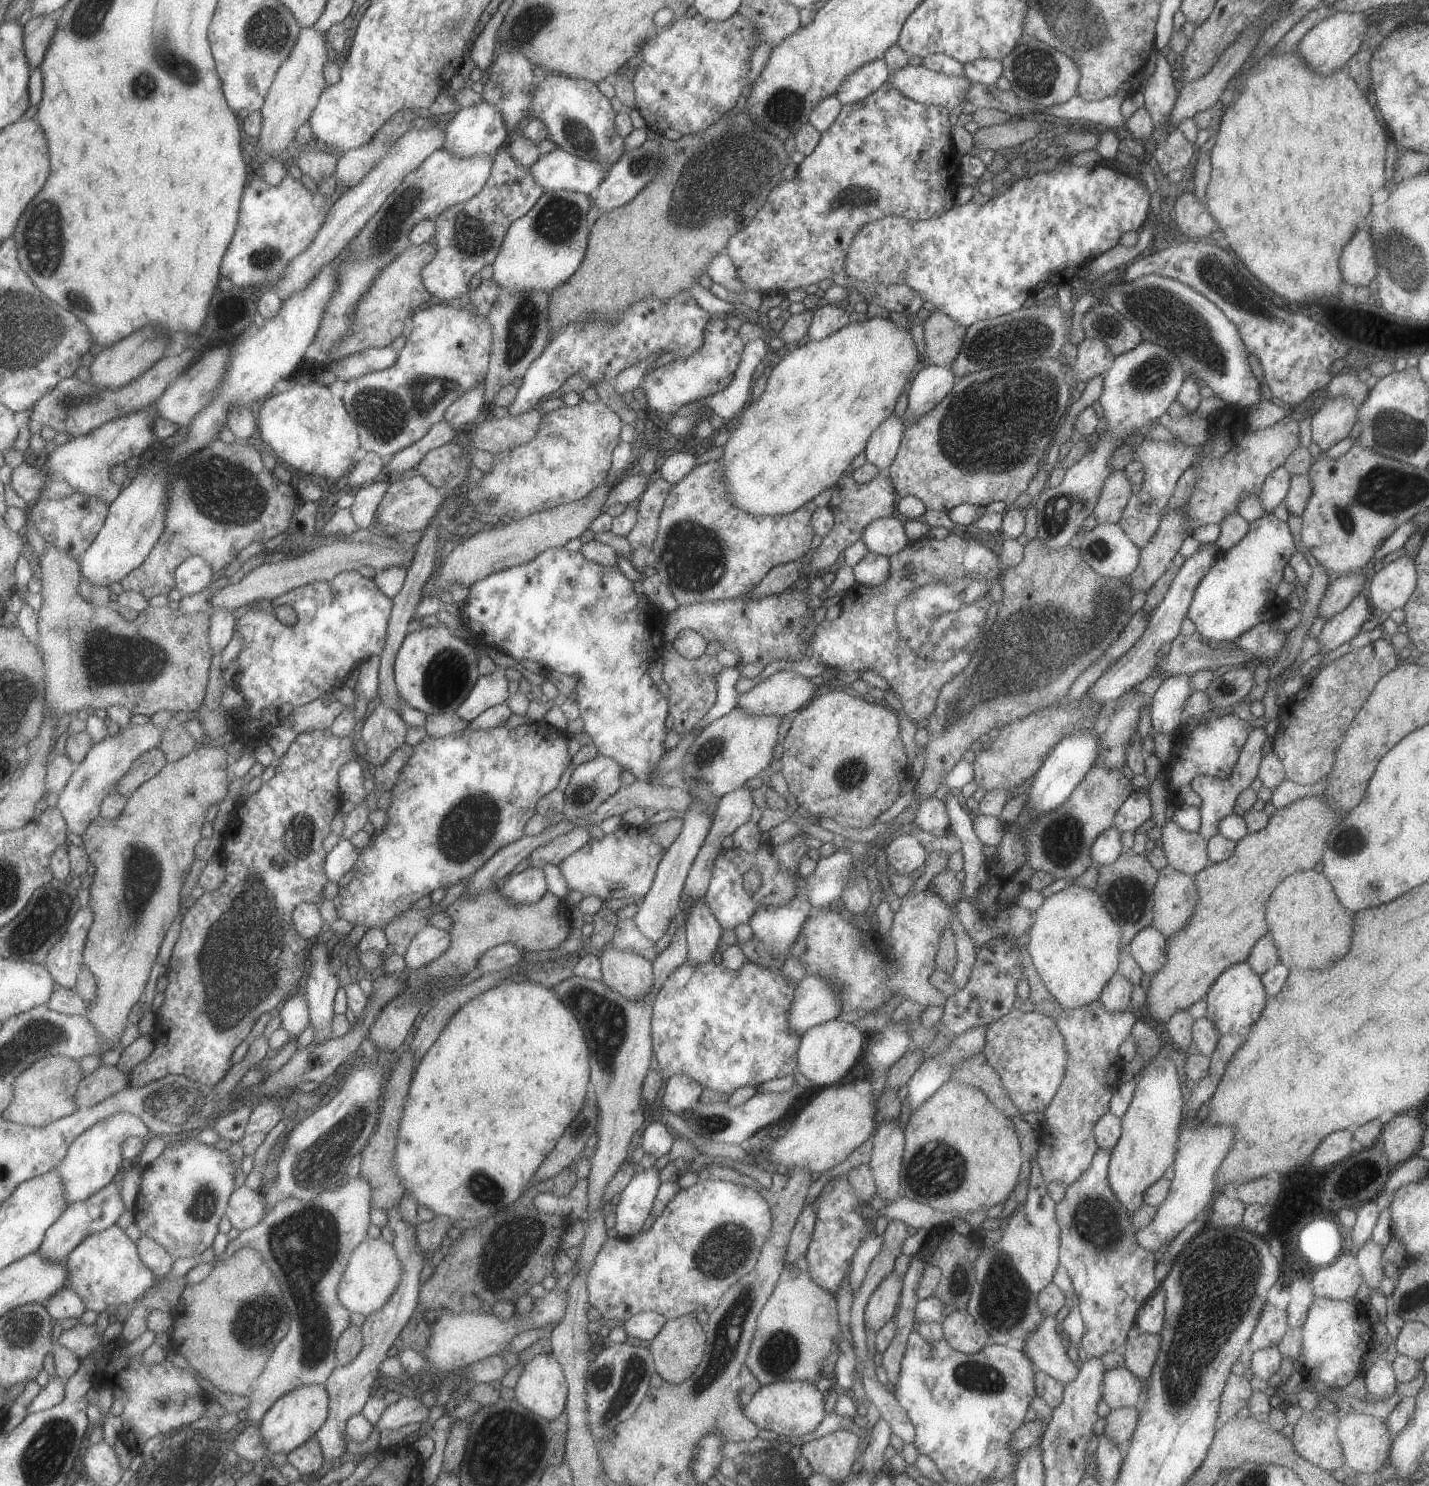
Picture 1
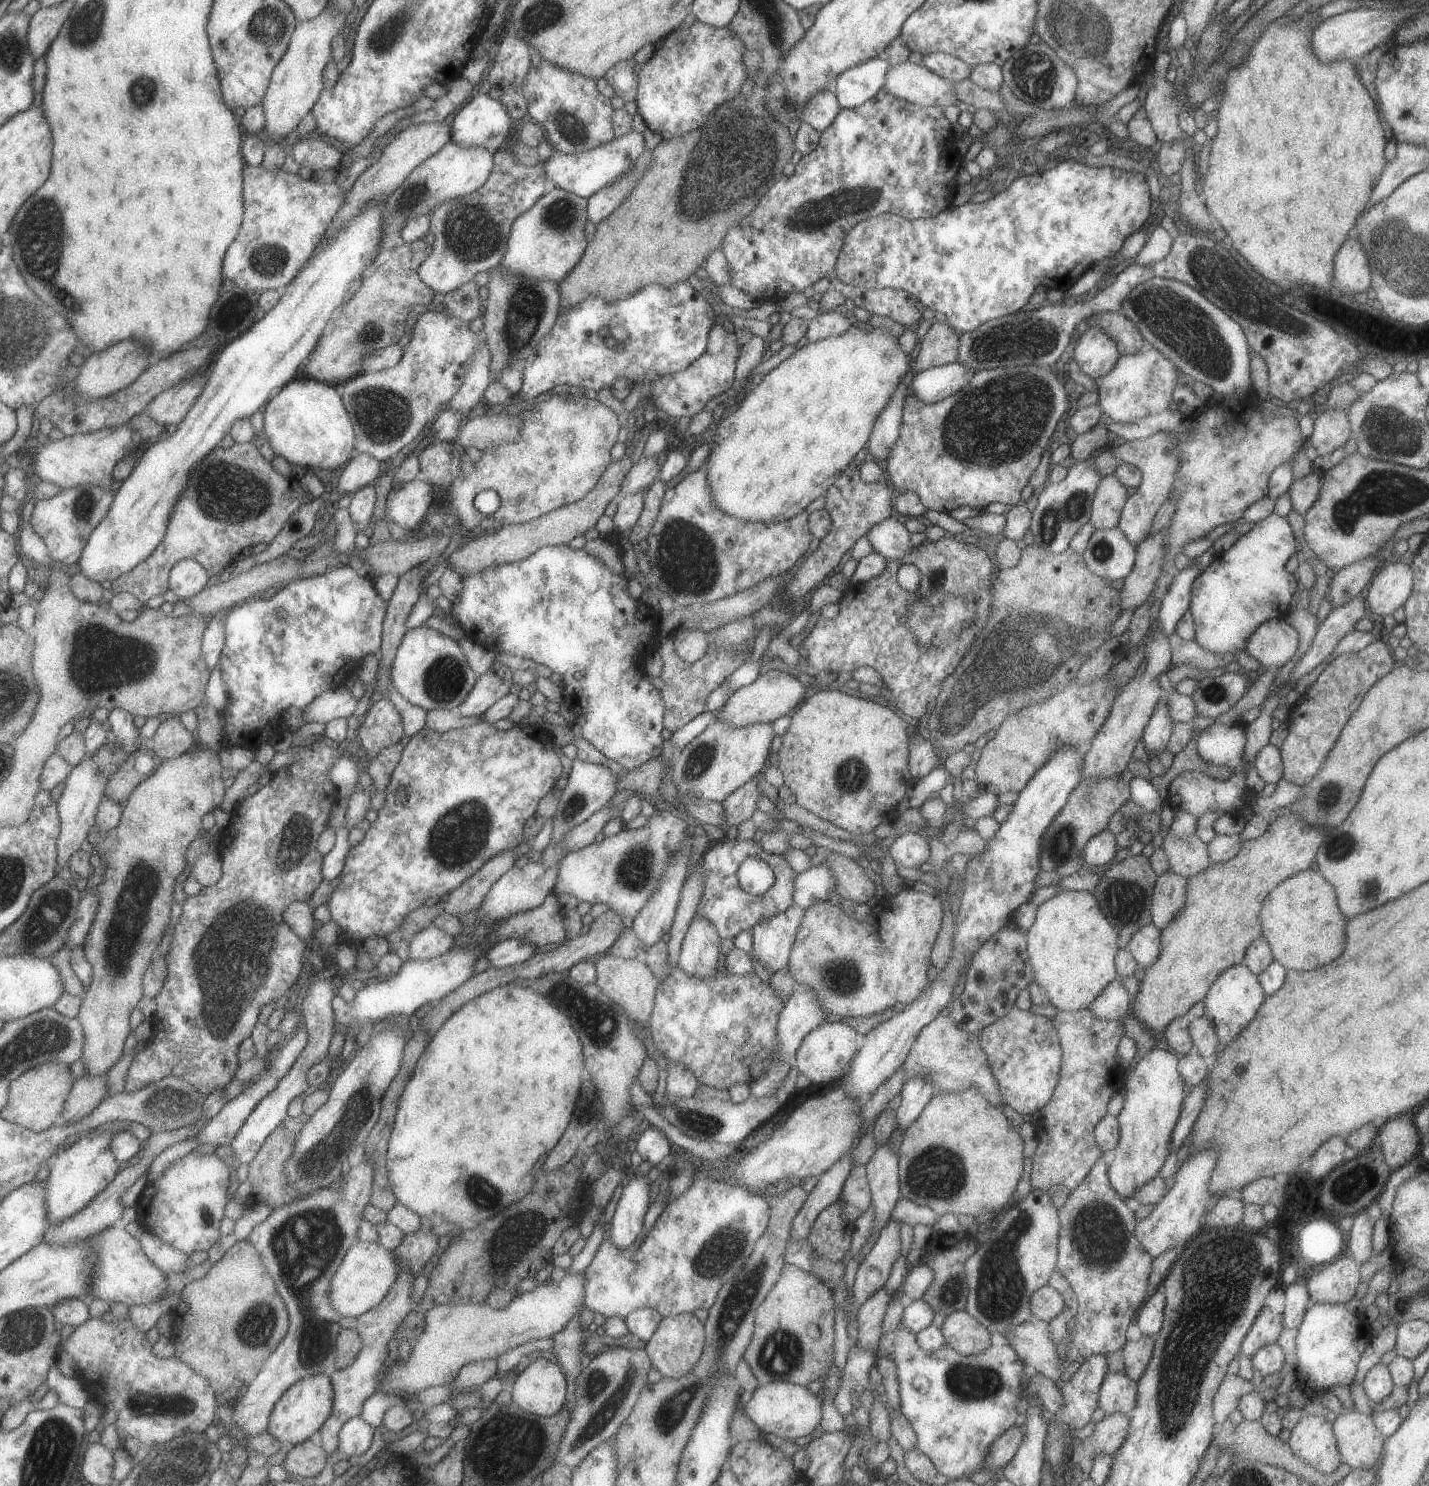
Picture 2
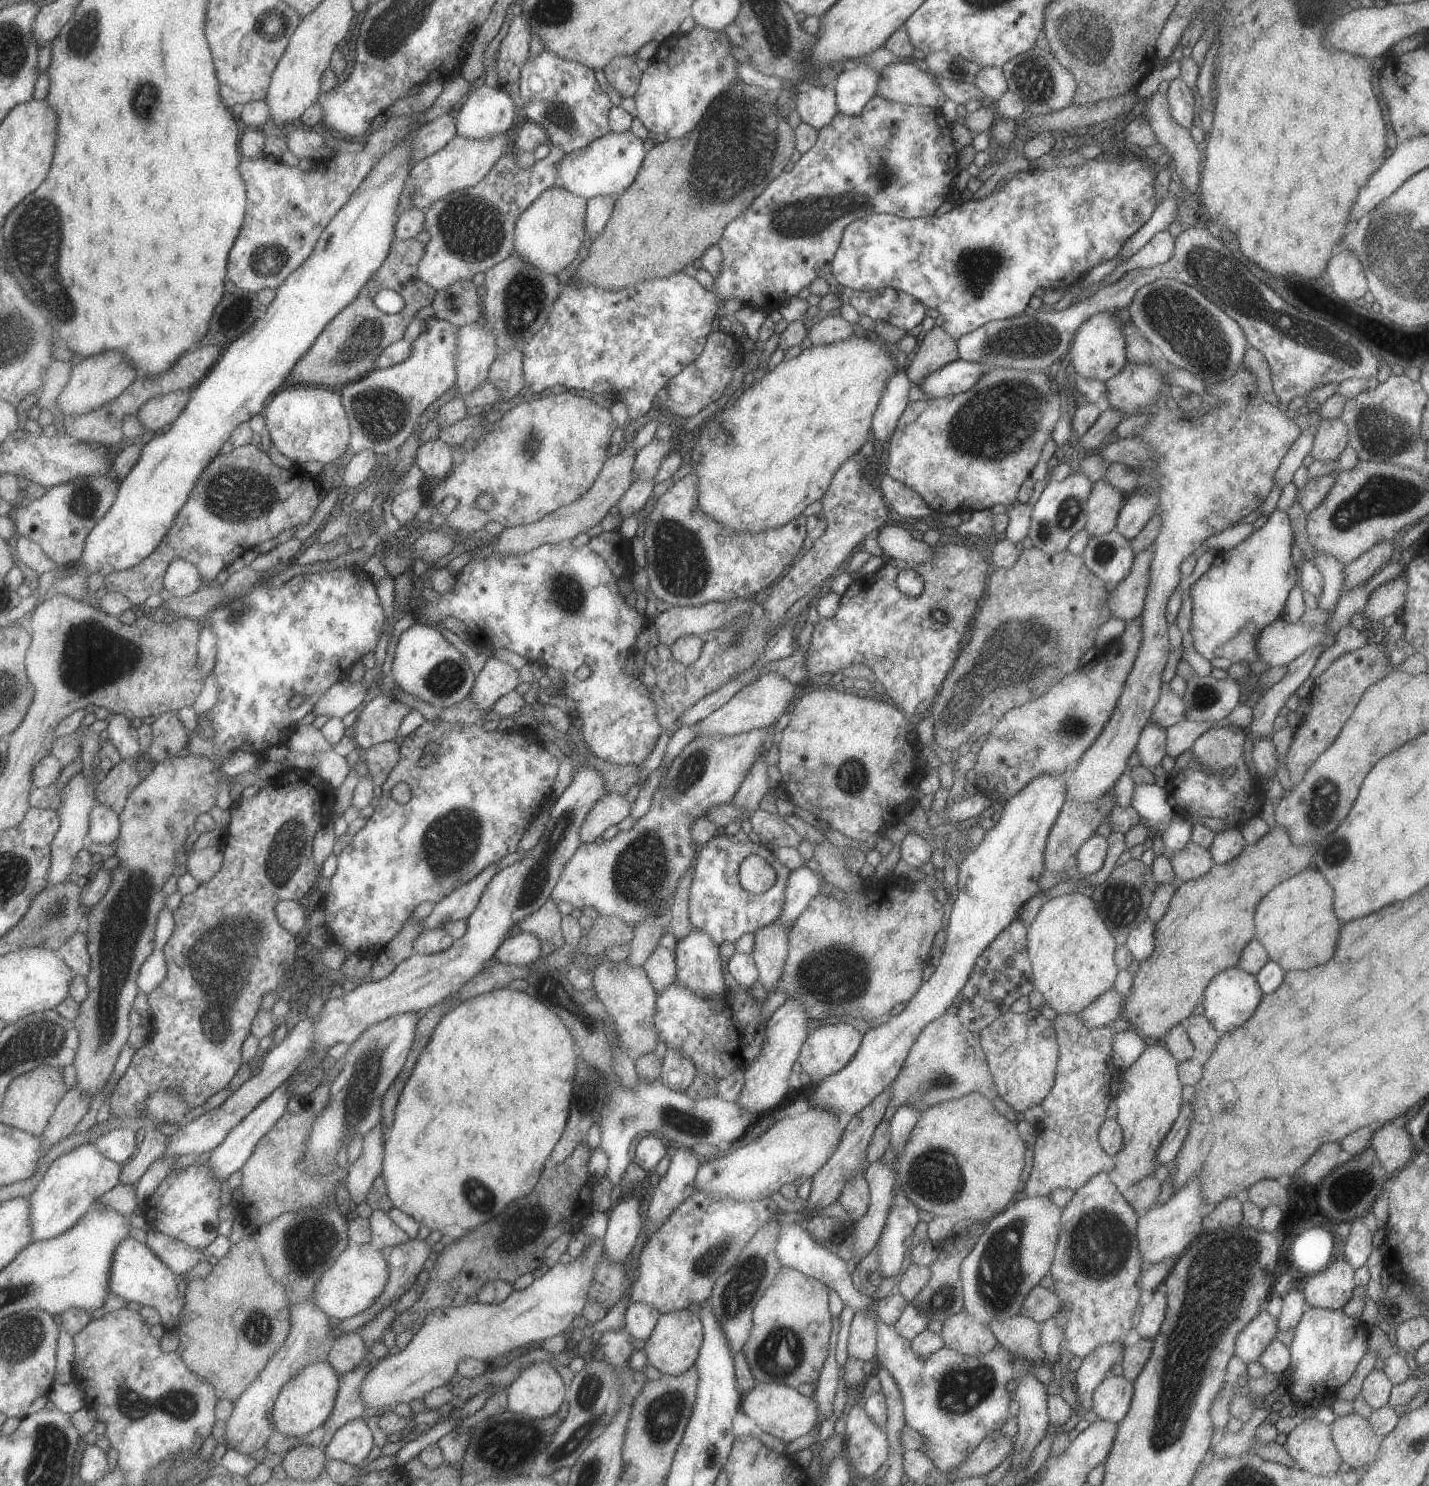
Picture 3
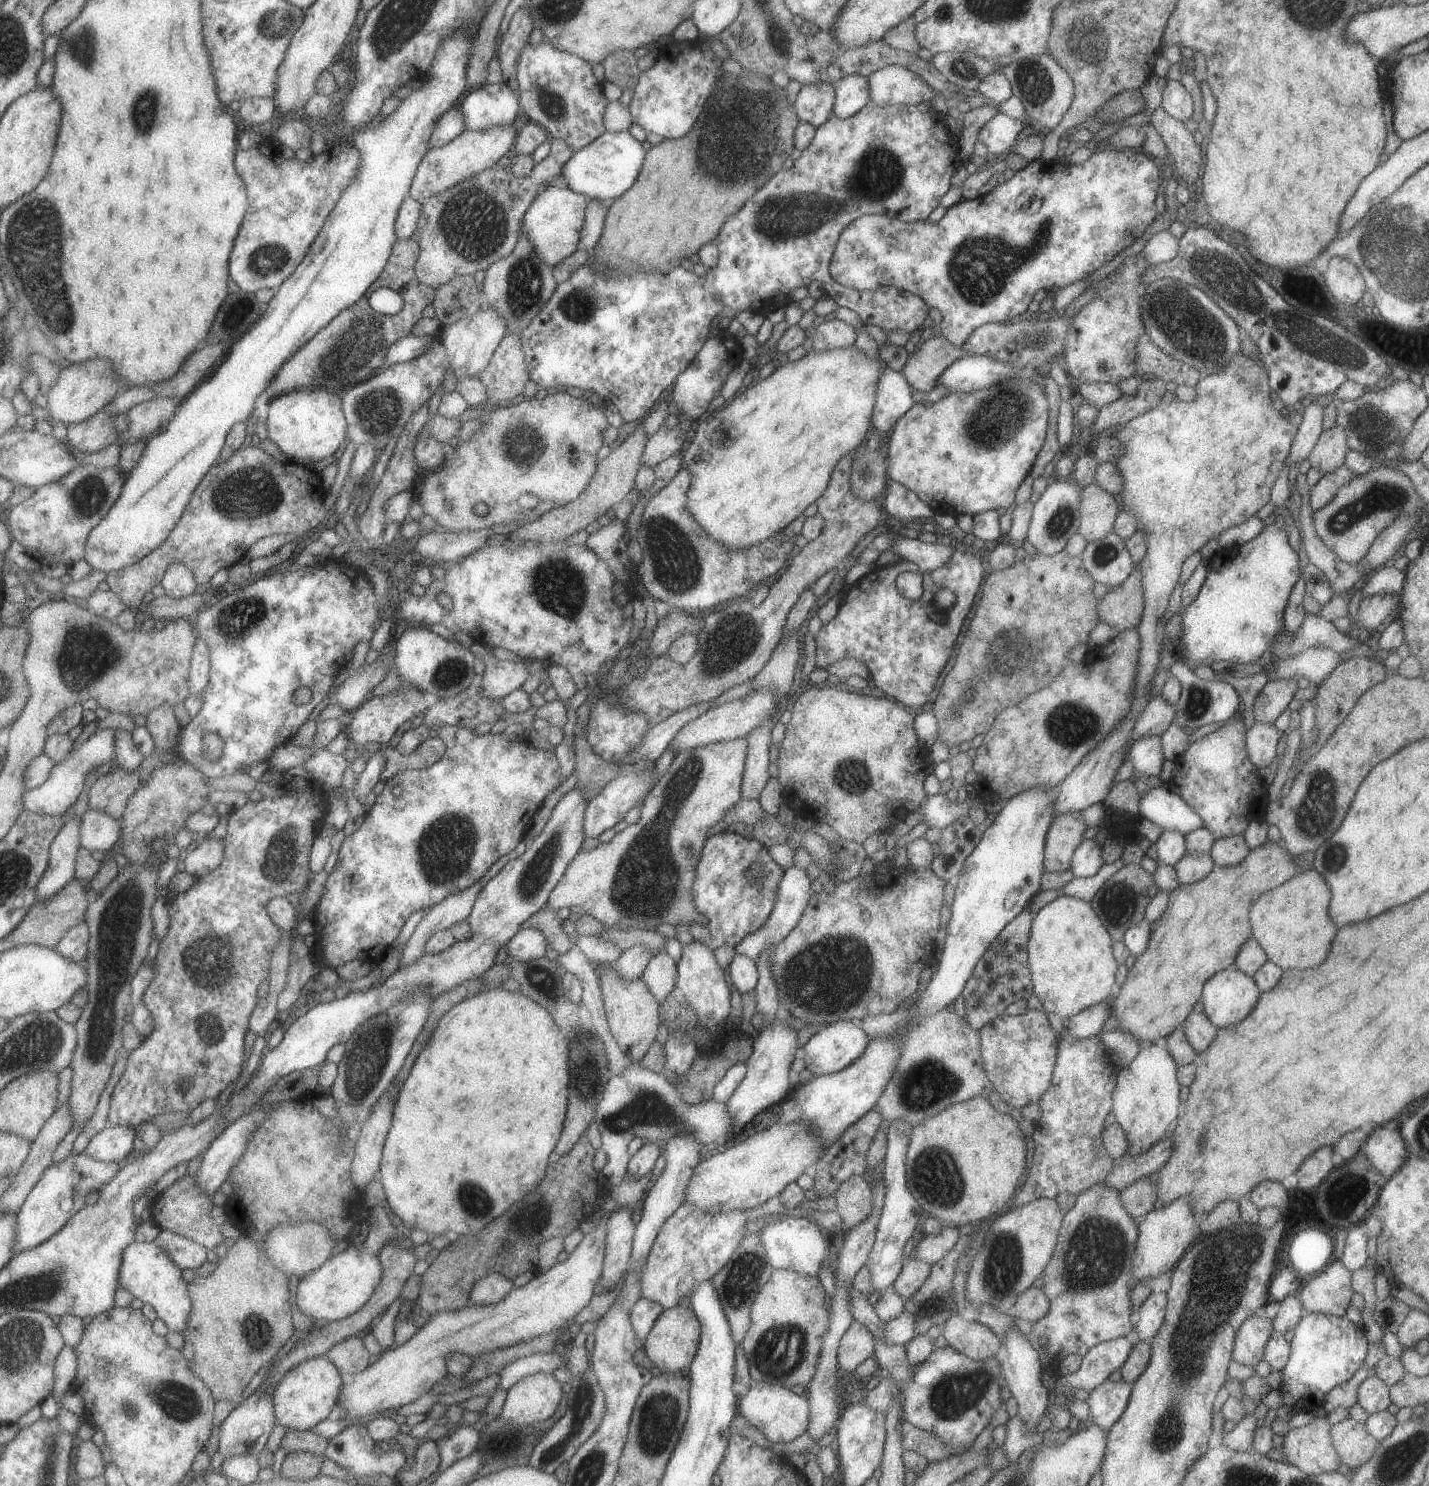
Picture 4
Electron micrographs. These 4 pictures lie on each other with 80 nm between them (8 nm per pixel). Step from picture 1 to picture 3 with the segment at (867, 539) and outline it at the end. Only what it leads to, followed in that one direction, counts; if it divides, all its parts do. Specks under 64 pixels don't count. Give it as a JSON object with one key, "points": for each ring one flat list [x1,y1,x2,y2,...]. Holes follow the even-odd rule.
{"points":[[886,522,876,533,877,536,873,537,882,548,882,556,888,559,916,561,917,563,925,563,933,559,935,547,930,546,924,540,915,540,911,537,910,530,898,524]]}

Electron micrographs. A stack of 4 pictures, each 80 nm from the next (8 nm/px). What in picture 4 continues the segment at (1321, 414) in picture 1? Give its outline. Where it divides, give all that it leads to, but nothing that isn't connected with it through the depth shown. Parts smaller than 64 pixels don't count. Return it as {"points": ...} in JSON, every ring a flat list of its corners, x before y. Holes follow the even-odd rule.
{"points":[[1337,424,1322,431,1317,445,1307,456,1307,460,1326,474,1343,466,1344,456,1346,456,1349,449,1347,434]]}

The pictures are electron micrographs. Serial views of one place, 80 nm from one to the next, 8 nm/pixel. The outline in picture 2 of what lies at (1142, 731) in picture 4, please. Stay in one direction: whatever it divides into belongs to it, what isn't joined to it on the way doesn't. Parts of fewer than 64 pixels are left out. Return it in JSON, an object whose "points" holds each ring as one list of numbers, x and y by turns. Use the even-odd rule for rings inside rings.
{"points":[[1167,671,1157,674,1157,681,1169,700,1170,714,1176,723,1194,722,1197,708,1192,695,1183,695,1175,690,1175,684,1170,681]]}

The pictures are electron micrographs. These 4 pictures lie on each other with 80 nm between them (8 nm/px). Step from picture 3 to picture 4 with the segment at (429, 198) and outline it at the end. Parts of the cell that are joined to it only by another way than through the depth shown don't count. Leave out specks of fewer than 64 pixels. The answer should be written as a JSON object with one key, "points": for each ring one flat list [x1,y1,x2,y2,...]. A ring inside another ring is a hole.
{"points":[[513,125,494,127,489,131,468,129,450,144,430,150,419,166,409,197,415,198,418,202,424,204,428,199,444,195,445,192,451,191,454,187,473,179,481,172,494,168,506,155,515,154,518,133,516,126]]}

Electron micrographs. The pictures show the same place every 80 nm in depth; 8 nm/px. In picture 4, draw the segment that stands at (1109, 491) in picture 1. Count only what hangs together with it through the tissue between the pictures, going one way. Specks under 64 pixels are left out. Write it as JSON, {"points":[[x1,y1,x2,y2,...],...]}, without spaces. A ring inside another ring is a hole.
{"points":[[1096,481,1082,489,1080,505,1080,534,1087,542,1100,540,1113,532,1114,523,1122,509,1119,498,1106,492]]}

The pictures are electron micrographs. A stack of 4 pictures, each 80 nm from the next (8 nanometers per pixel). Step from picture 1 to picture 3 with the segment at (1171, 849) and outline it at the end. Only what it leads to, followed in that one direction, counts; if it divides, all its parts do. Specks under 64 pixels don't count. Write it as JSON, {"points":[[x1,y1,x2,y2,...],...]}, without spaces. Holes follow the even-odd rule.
{"points":[[1190,840,1185,847,1170,858,1175,874,1181,882,1206,874,1213,866,1210,851]]}

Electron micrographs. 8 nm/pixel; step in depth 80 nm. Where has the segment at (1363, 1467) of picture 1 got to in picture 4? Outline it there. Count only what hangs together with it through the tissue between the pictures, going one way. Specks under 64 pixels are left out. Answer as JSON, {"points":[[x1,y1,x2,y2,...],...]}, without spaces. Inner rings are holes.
{"points":[[1349,1417,1331,1426,1331,1437,1341,1462,1355,1470,1372,1458,1379,1441,1366,1424]]}

